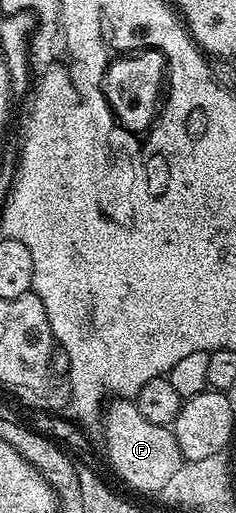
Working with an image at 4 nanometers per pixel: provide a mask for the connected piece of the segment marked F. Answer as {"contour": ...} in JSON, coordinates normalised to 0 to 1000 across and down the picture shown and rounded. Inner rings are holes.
{"contour":[[[500,776],[462,786],[432,819],[436,864],[487,920],[551,947],[627,963],[657,963],[669,947],[703,943],[784,903],[775,881],[742,854],[737,840],[699,827],[627,823],[585,799],[581,786]]]}

